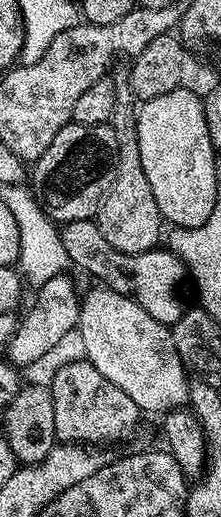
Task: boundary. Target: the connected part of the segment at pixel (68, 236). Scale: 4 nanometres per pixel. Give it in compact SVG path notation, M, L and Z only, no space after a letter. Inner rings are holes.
M82 219L81 221L62 224L59 231L59 240L61 245L65 245L67 258L74 266L76 263L81 270L88 271L95 279L100 279L98 282L104 288L130 296L154 320L170 325L183 316L185 304L179 300L179 282L185 279L185 268L181 260L169 249L163 249L163 251L152 249L145 253L133 253L132 255L121 253L121 249L113 249L113 245L109 245L109 241L105 241L105 237L95 219Z

